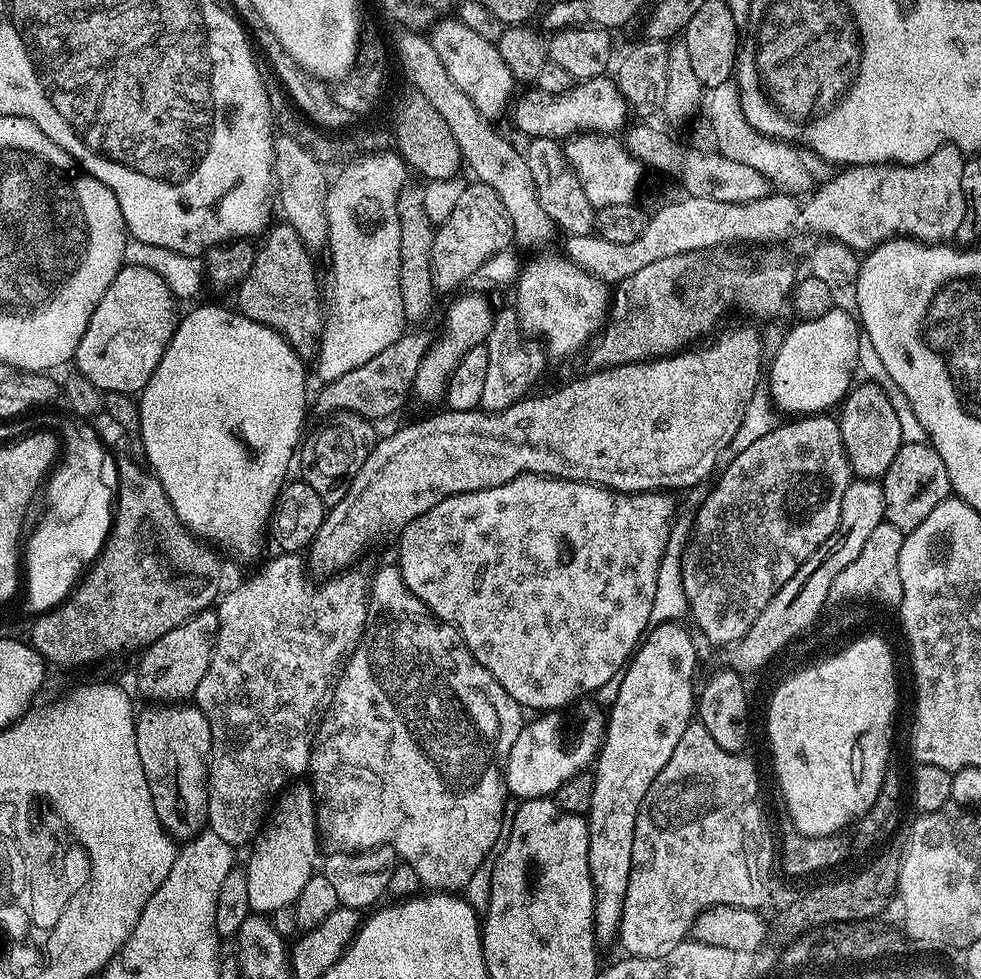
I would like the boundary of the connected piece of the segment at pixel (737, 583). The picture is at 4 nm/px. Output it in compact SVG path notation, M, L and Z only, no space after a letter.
M804 414L799 418L792 418L789 424L780 424L777 426L769 427L766 435L758 437L754 442L750 442L750 446L746 446L746 450L737 452L733 460L728 461L728 464L719 473L720 477L716 480L716 485L713 483L708 489L708 497L706 502L702 502L702 506L696 509L696 525L692 531L692 539L688 541L686 550L684 551L684 557L682 558L682 586L686 586L686 598L688 599L688 611L691 619L696 619L696 624L700 627L700 632L709 640L712 644L728 644L730 642L738 642L741 637L744 636L746 630L750 630L750 626L758 618L758 614L762 614L762 610L772 600L772 596L776 593L781 586L789 580L796 571L802 566L802 562L806 562L810 558L810 554L814 554L814 550L818 550L818 546L822 542L826 542L826 538L830 538L830 534L834 534L834 530L838 526L838 518L842 512L842 494L846 494L846 486L851 484L854 477L852 475L852 468L848 465L848 459L846 458L846 450L842 446L842 434L840 433L840 425L835 419L832 420L828 417L828 414Z

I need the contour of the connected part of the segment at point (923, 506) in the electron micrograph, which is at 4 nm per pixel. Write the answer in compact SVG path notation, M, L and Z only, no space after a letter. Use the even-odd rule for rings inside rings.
M905 443L894 454L894 462L890 462L890 470L882 477L884 486L884 519L887 523L898 526L902 533L913 532L920 523L938 506L938 502L949 499L952 483L946 474L946 462L934 450L931 443Z

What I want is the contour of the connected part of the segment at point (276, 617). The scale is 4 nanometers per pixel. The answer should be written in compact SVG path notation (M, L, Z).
M276 554L276 557L257 576L252 577L245 584L238 585L233 592L225 591L219 597L218 607L215 609L218 614L218 630L216 631L216 639L212 641L210 666L202 678L202 682L198 682L194 704L195 707L202 710L206 722L210 722L212 751L208 765L207 827L214 834L218 834L218 838L222 838L222 842L233 846L239 846L239 844L251 845L266 820L266 813L269 811L270 801L273 797L282 788L307 773L310 751L310 725L313 723L312 714L315 712L316 707L318 707L317 710L321 707L322 701L329 693L330 685L345 659L346 653L353 647L354 641L364 630L364 622L368 613L368 586L370 580L367 575L364 577L362 573L356 571L349 570L335 575L333 578L325 579L318 588L311 588L304 578L304 576L306 577L306 568L299 555Z

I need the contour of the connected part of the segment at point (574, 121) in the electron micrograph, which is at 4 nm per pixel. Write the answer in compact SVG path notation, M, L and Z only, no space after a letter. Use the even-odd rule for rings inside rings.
M608 74L581 80L562 94L546 94L538 87L533 87L531 91L521 100L519 97L514 104L516 124L528 138L551 136L556 141L564 142L585 132L616 134L619 133L620 127L623 129L629 123L627 122L628 112L630 113L628 100L616 85L615 79Z

